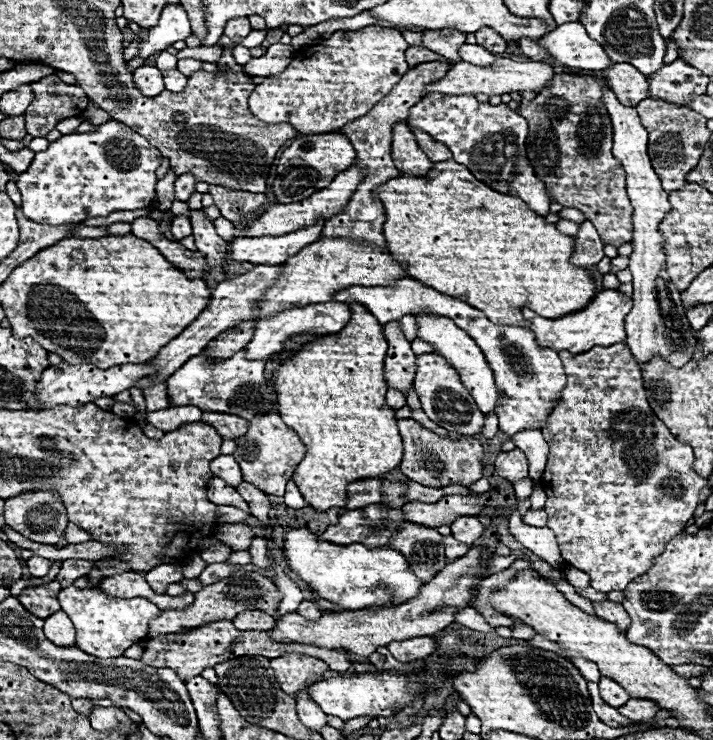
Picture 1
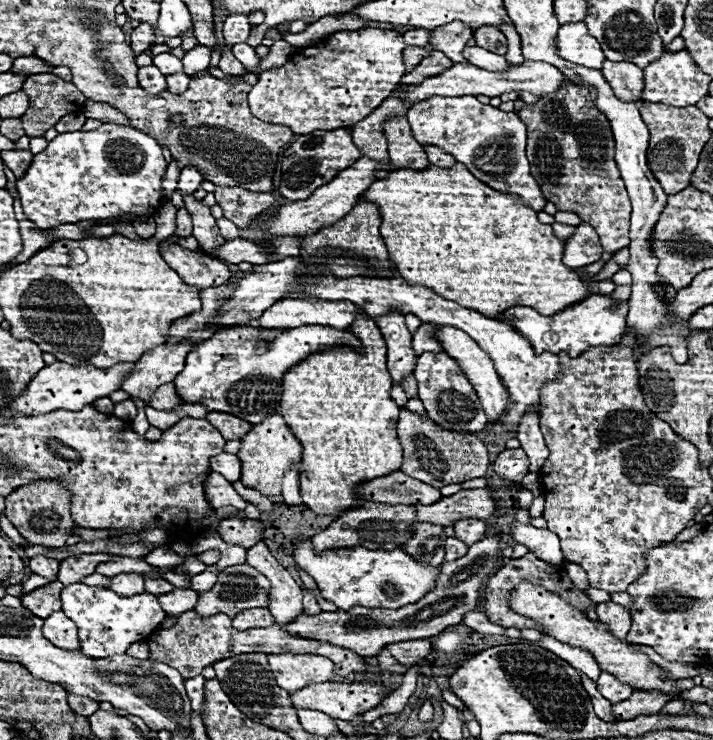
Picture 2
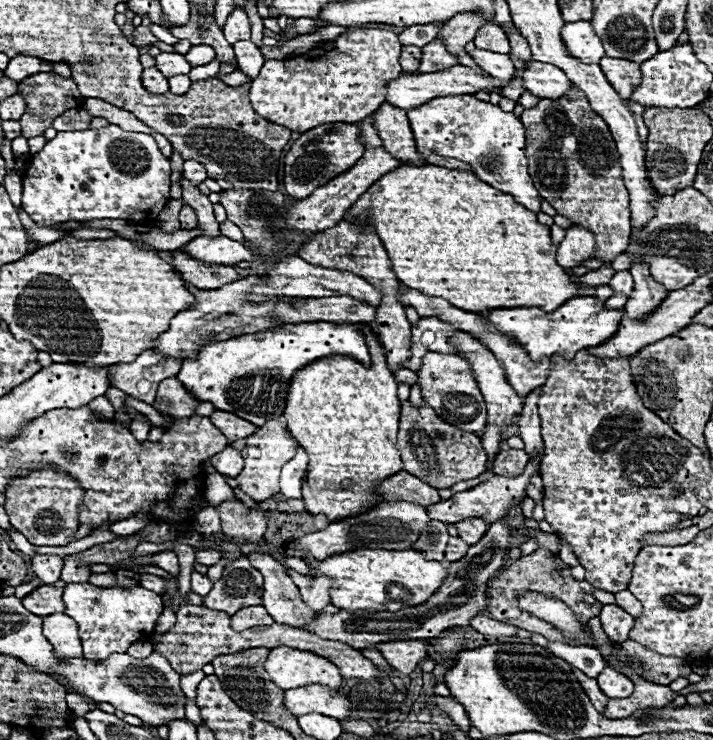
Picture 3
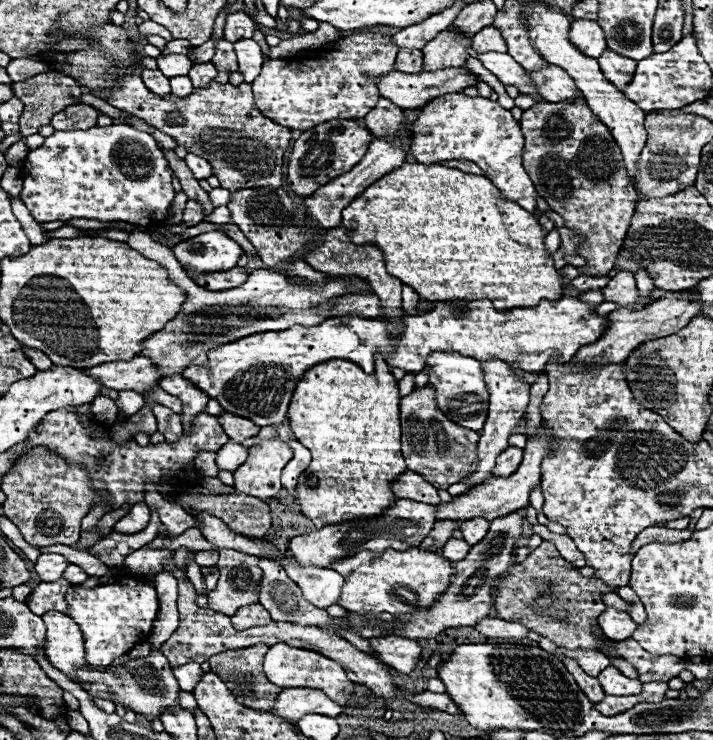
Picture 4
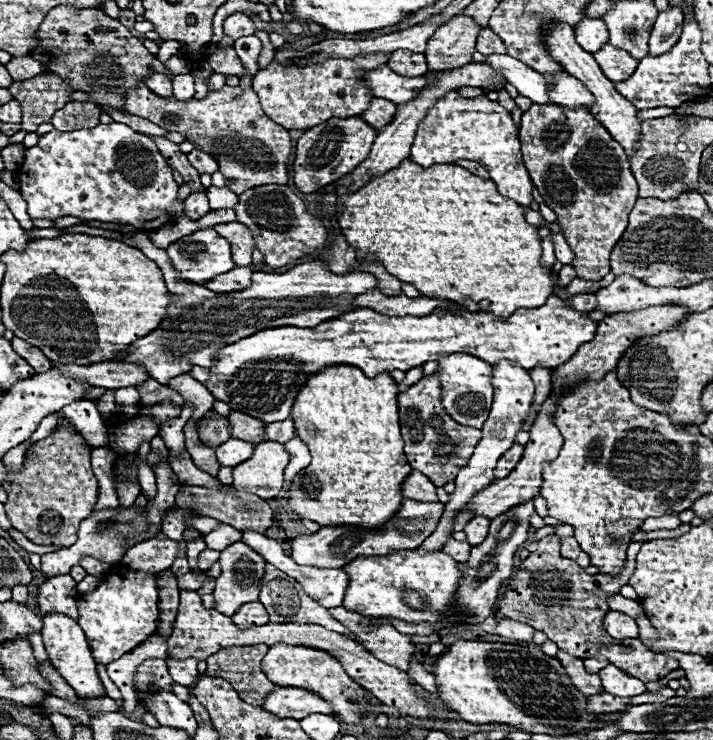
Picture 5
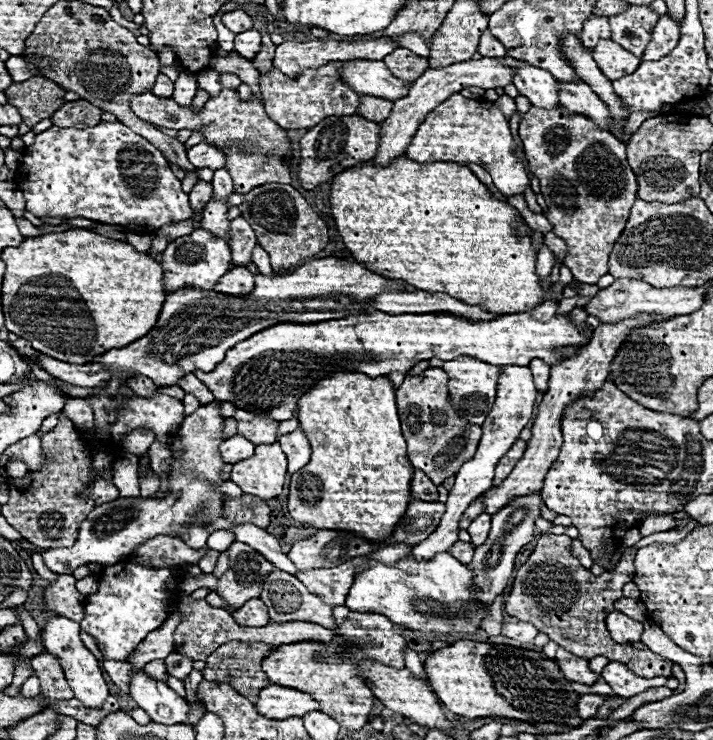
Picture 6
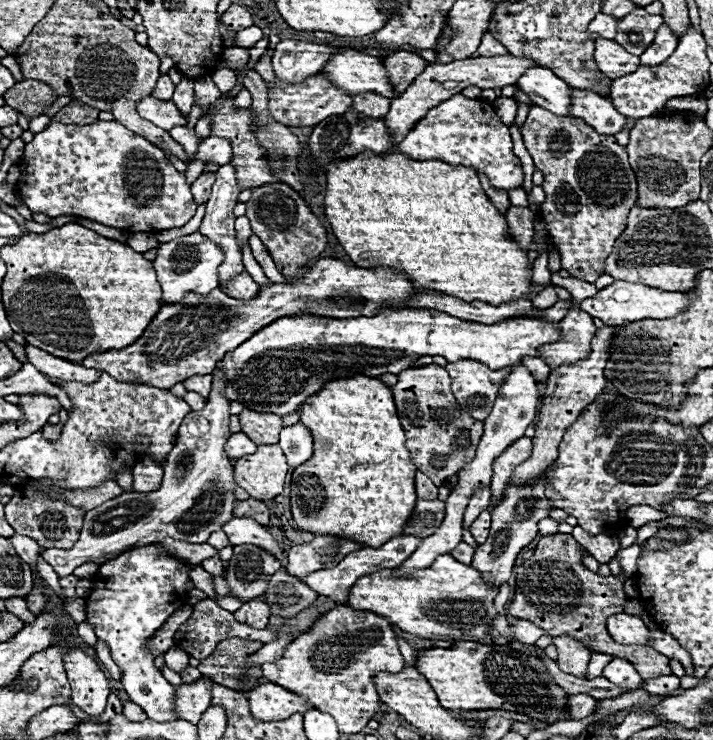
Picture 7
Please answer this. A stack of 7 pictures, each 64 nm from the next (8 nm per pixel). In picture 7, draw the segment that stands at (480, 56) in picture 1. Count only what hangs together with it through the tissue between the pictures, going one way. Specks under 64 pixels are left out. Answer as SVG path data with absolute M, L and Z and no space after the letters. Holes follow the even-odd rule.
M528 68L516 82L516 86L530 96L532 104L546 108L558 116L570 114L570 86L558 80L554 72L546 68Z

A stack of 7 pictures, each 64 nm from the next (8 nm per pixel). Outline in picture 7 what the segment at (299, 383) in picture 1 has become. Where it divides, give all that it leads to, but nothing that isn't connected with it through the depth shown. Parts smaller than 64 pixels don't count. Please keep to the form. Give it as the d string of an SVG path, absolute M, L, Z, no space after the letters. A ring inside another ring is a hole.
M368 376L332 380L318 390L316 396L310 396L302 404L300 422L306 424L314 440L314 456L292 472L290 510L300 530L342 536L370 548L378 548L386 540L400 536L416 500L416 468L406 450L406 438L396 414L390 386L378 378L370 380Z

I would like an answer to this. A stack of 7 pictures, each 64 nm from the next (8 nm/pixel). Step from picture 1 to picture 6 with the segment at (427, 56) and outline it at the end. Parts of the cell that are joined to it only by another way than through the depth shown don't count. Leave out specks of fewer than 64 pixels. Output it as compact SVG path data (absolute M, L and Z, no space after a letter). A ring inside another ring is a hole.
M406 48L394 50L390 56L384 58L384 62L390 68L390 72L394 72L394 76L398 76L400 80L416 80L428 68L426 58L414 52L406 52Z

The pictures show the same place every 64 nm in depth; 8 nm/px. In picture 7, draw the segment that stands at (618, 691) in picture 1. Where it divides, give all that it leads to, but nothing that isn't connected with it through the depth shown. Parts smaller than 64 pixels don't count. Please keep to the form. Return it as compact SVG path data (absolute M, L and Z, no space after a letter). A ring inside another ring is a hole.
M612 660L606 668L604 668L604 678L610 680L612 684L616 684L622 690L642 690L644 678L640 678L640 674L634 670L632 664L628 664L626 660Z

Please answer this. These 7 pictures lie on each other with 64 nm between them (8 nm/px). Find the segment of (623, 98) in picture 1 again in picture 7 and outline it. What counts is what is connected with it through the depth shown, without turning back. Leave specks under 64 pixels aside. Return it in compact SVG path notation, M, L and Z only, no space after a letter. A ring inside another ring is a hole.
M604 38L596 40L594 60L596 60L600 72L604 72L604 76L608 76L610 80L616 80L618 76L626 76L626 74L634 72L634 68L640 66L638 56L626 52L614 40L604 40Z

